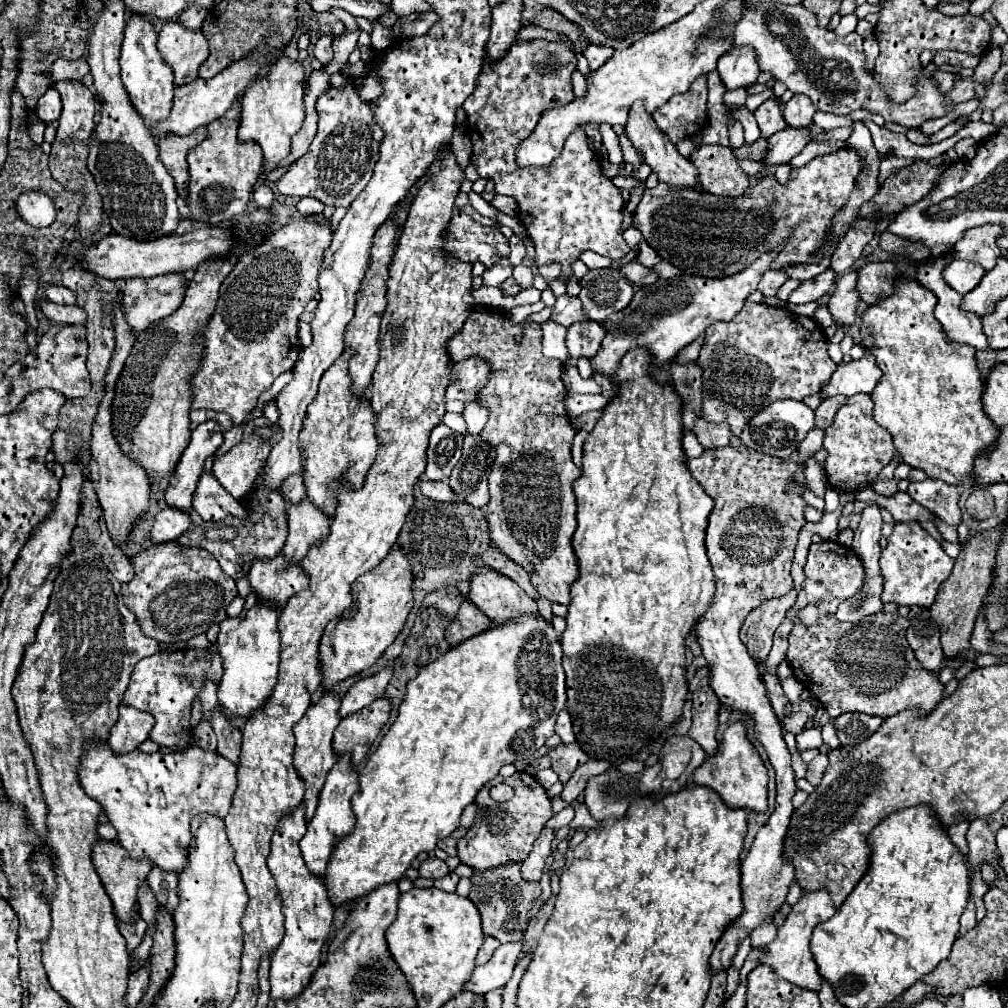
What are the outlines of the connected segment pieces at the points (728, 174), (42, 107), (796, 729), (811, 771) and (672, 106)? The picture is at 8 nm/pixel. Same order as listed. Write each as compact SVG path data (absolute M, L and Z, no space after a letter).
M701 146L691 154L691 162L699 170L699 180L711 194L743 196L749 190L749 176L737 164L737 158L723 146Z
M49 88L41 98L39 98L39 104L37 104L37 110L35 114L39 116L39 120L43 120L45 124L53 124L59 120L59 114L61 114L61 96L55 88Z
M795 712L793 716L787 716L787 720L783 722L783 728L785 728L785 732L791 732L791 734L799 734L799 732L803 732L807 726L807 714L805 712Z
M819 754L819 756L808 765L805 778L816 787L821 782L821 776L823 776L825 768L827 768L827 756L825 756L825 754Z
M699 76L683 94L675 94L652 113L656 124L669 136L671 144L681 138L693 138L709 124L707 112L707 76Z

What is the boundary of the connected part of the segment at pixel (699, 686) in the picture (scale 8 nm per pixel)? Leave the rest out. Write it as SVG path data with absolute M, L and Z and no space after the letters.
M699 668L695 676L689 682L689 696L693 702L691 714L693 714L693 724L689 728L689 738L693 738L705 752L707 756L717 752L717 740L715 740L715 730L717 730L717 712L719 712L719 698L709 686L707 678L707 668Z

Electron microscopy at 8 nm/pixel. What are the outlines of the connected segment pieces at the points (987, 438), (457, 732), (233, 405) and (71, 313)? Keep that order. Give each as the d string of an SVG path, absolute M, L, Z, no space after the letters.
M899 276L895 280L893 294L863 312L863 322L859 326L861 346L873 352L877 366L883 372L881 380L871 392L871 400L875 402L873 418L879 426L891 432L895 450L905 464L923 470L929 478L967 488L973 486L971 470L977 454L993 446L993 442L999 438L999 428L983 412L983 382L979 378L975 350L947 340L947 334L943 332L939 320L933 316L935 306L937 296L931 290L921 286L917 280Z
M523 616L451 648L407 684L397 720L361 768L361 790L351 798L357 826L335 844L325 870L327 894L335 908L367 896L383 884L401 880L421 852L433 852L439 840L459 828L463 808L475 802L477 792L499 774L501 766L531 758L553 736L557 714L567 702L561 656L553 626L541 616Z
M313 218L295 220L281 230L277 230L265 244L245 254L233 272L225 278L219 290L219 302L215 314L211 316L205 330L205 354L201 368L193 380L193 406L215 412L225 412L231 416L233 424L243 424L251 410L257 406L257 398L263 390L269 390L273 380L289 372L301 348L297 338L299 314L317 294L317 274L323 262L323 252L331 244L333 230L329 224L317 224Z
M47 298L39 300L39 310L49 322L55 324L85 324L85 316L87 316L85 310L77 306L59 306Z

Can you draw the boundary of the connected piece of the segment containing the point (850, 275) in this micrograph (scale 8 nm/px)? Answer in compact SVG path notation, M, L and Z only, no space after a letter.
M853 270L839 276L835 282L835 290L827 302L827 310L833 316L833 322L841 328L849 328L855 320L855 308L859 302L859 294L855 290L857 276Z

